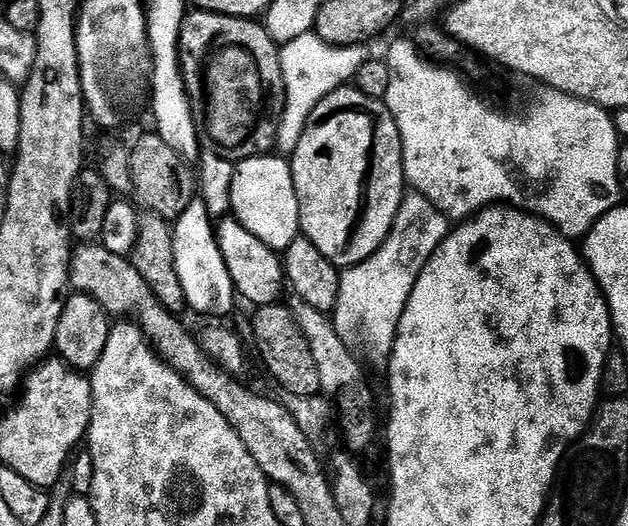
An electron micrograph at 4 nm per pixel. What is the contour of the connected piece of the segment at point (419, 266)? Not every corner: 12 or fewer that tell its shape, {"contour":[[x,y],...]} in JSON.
{"contour":[[425,196],[383,246],[340,272],[336,307],[391,353],[406,302],[448,237]]}

